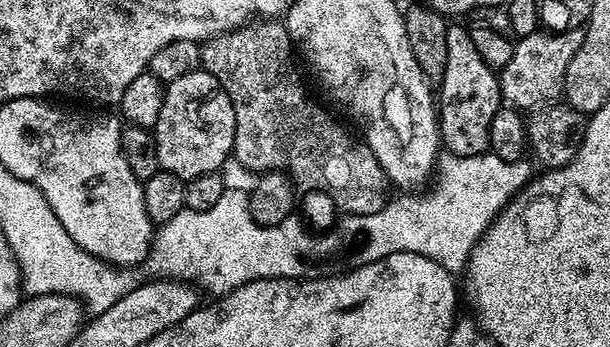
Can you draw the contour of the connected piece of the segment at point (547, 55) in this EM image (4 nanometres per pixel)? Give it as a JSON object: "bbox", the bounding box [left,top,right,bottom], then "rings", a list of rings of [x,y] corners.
{"bbox":[498,27,583,110],"rings":[[[583,27],[571,28],[568,32],[537,30],[528,36],[519,37],[513,57],[498,72],[501,97],[517,110],[535,110],[555,101],[564,91],[566,66],[570,66],[570,58],[578,54],[583,37]]]}

